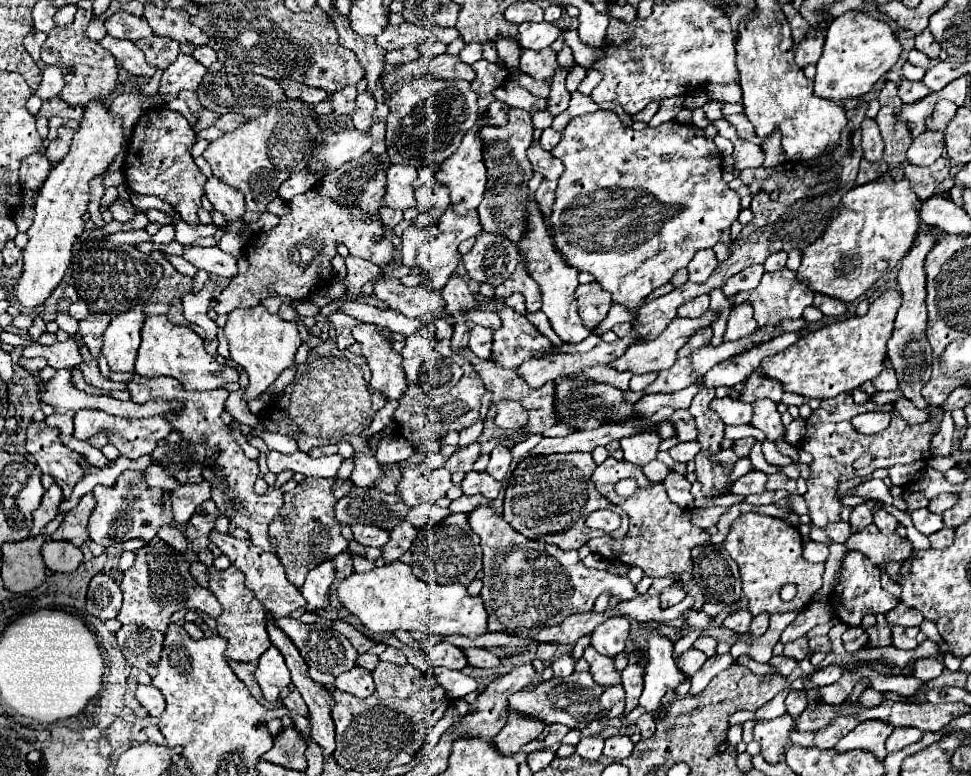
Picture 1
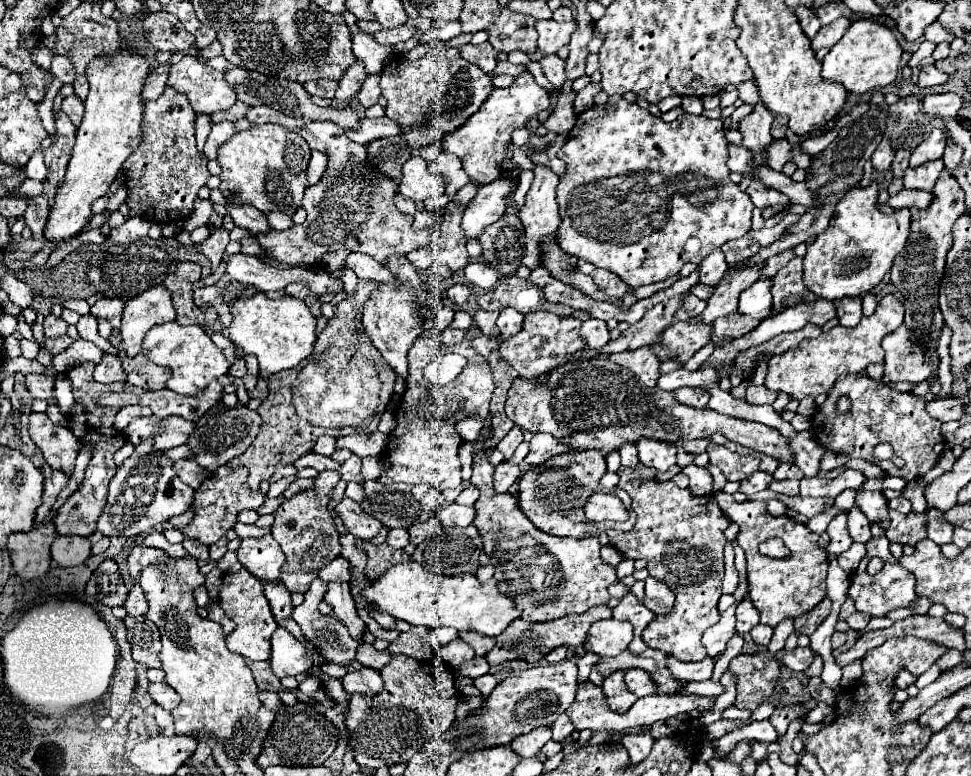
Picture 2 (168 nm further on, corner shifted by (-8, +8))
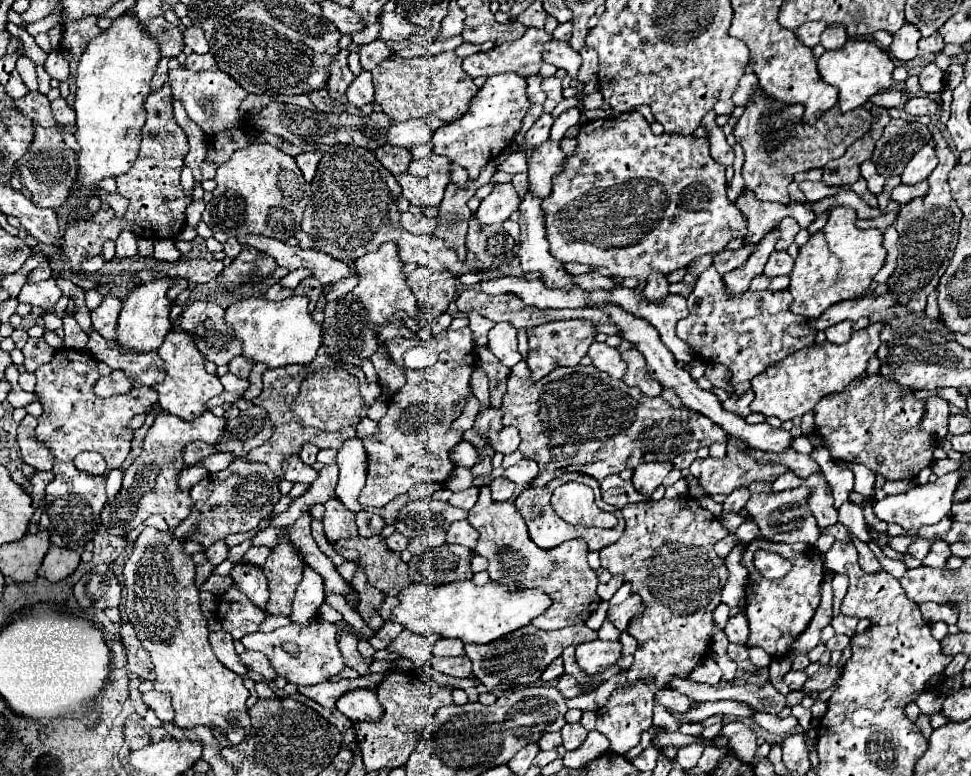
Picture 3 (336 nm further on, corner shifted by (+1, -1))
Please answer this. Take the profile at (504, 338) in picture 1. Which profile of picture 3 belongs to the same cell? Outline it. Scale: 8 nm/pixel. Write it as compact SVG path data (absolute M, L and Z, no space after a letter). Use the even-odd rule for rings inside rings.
M574 319L574 321L554 321L554 323L542 323L538 327L528 329L528 357L526 363L532 371L532 381L538 381L546 377L556 367L576 367L580 359L588 353L588 347L592 345L596 337L596 327L592 321L586 319Z

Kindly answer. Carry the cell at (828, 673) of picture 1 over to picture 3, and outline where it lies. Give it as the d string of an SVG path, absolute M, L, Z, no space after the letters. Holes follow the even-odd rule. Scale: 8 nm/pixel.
M788 671L784 675L784 683L794 691L794 689L802 689L802 685L806 683L806 673L804 671Z

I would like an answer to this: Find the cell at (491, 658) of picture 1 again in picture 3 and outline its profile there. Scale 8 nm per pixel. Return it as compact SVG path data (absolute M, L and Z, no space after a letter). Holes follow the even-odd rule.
M440 639L434 647L436 655L444 655L444 657L458 657L464 655L464 643L458 639Z

